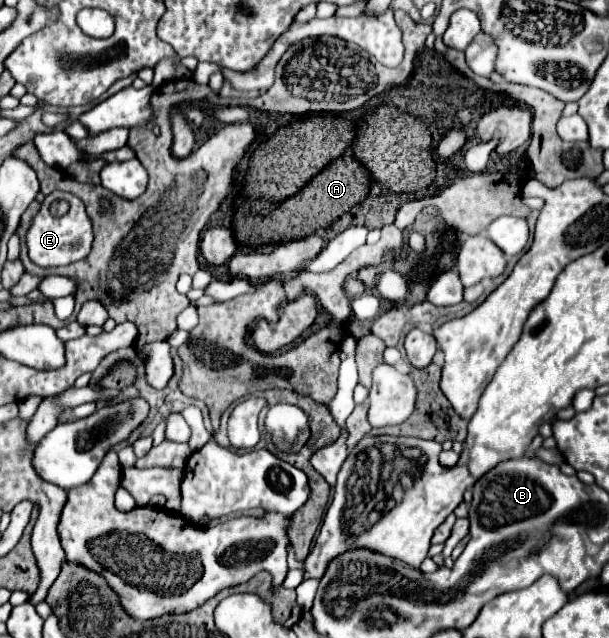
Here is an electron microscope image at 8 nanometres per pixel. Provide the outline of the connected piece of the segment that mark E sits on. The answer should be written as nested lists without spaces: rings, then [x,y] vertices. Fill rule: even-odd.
[[[53,191],[51,195],[47,195],[27,231],[29,259],[39,267],[63,267],[63,265],[75,263],[79,259],[85,259],[91,251],[91,243],[93,243],[93,229],[91,229],[91,221],[85,213],[81,199],[77,199],[71,193],[63,193],[63,191]],[[53,201],[67,201],[69,211],[63,217],[53,217],[49,213],[49,205]]]

